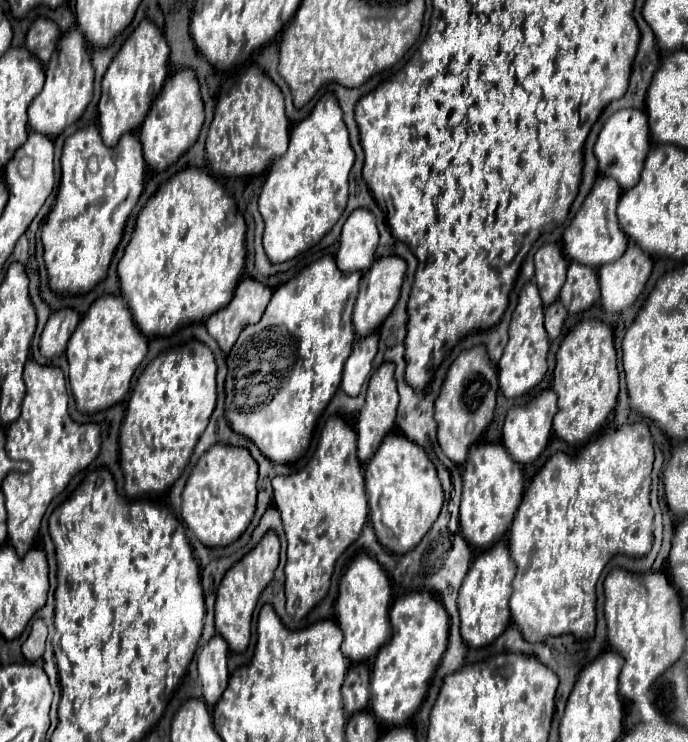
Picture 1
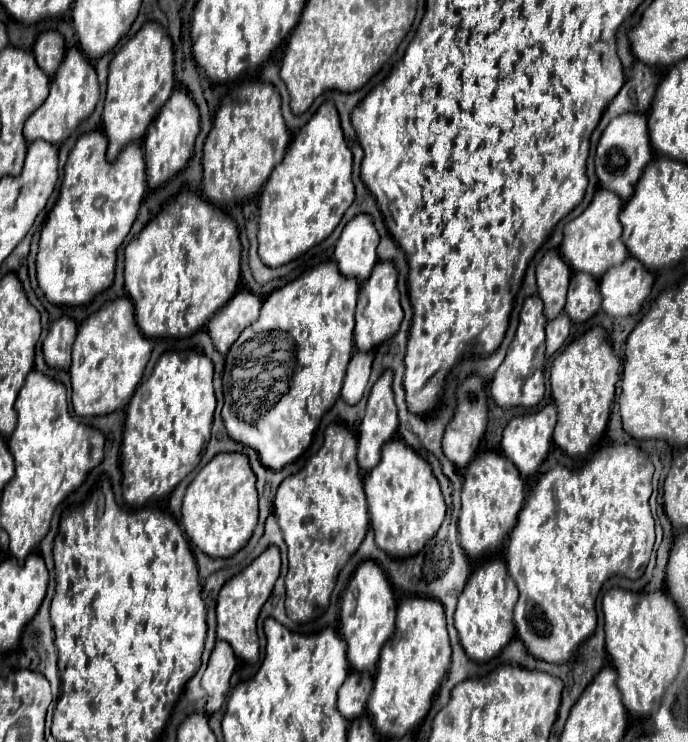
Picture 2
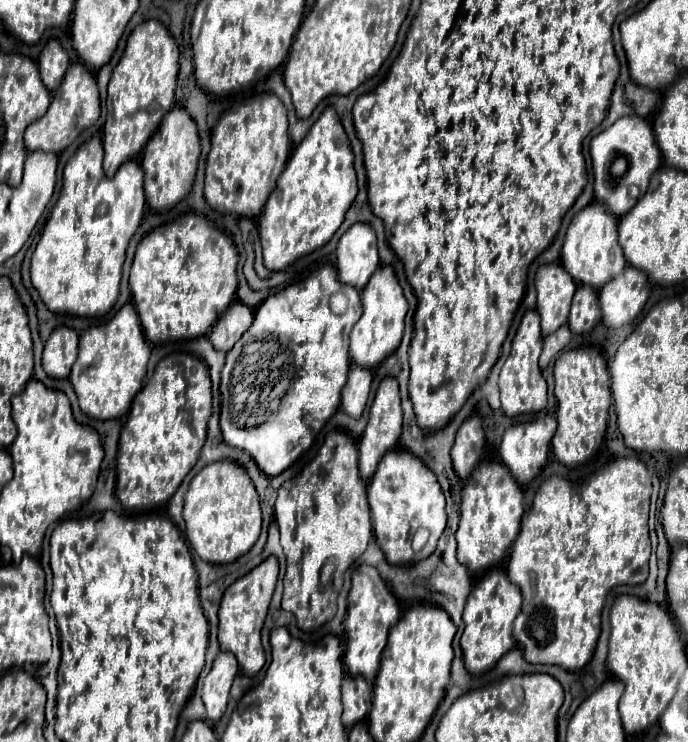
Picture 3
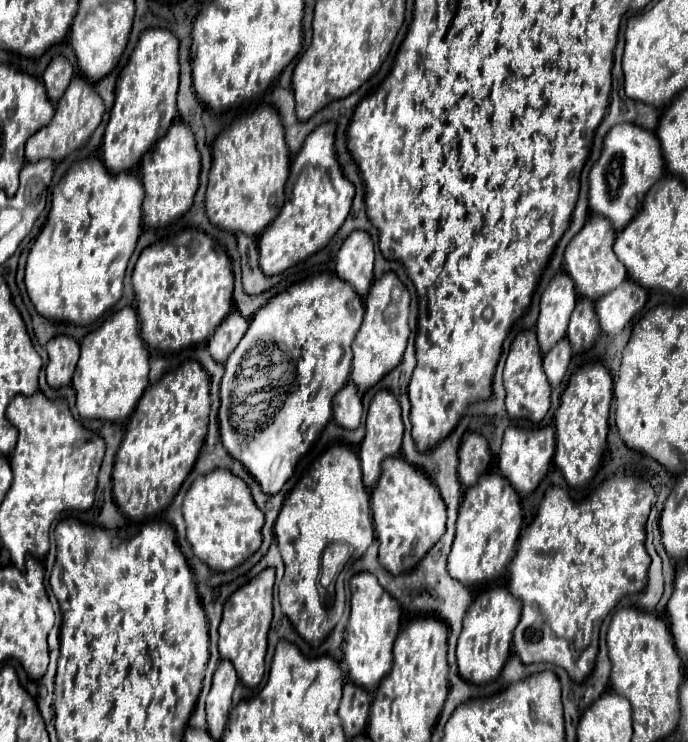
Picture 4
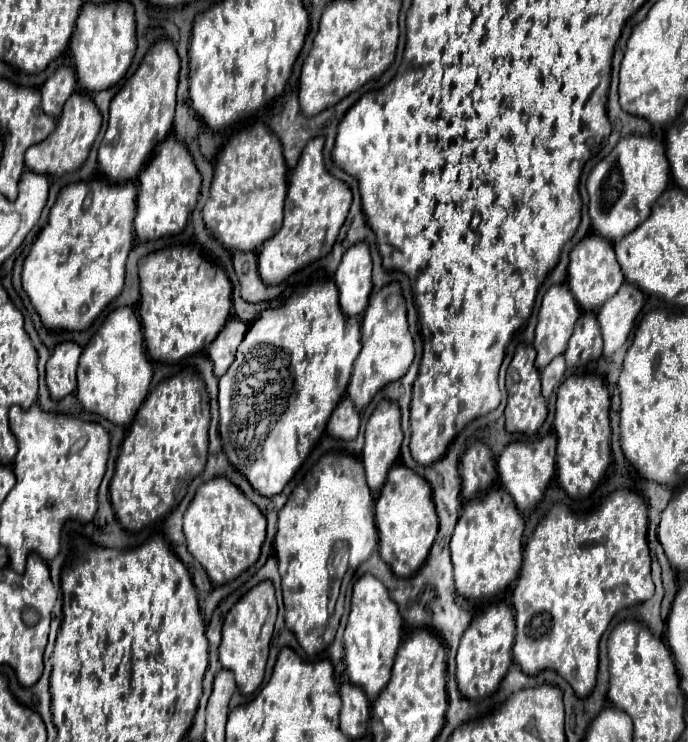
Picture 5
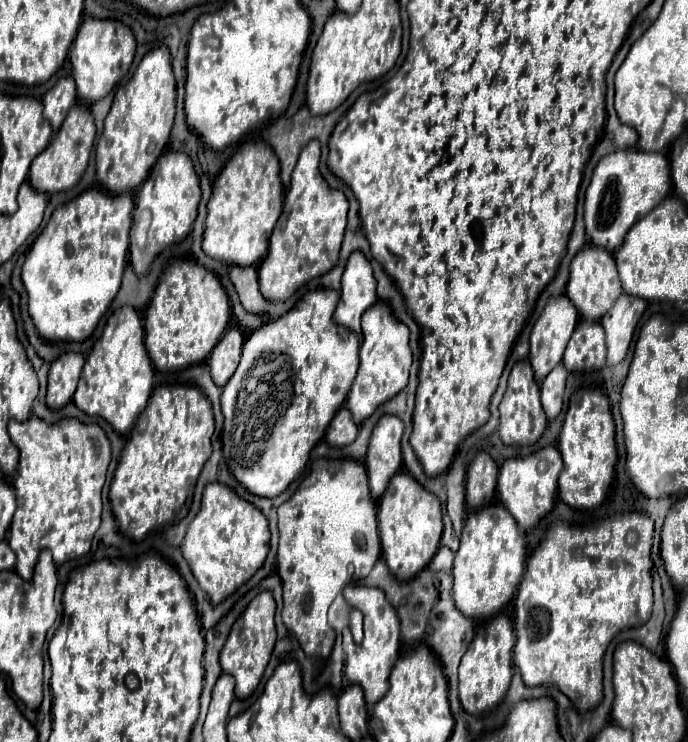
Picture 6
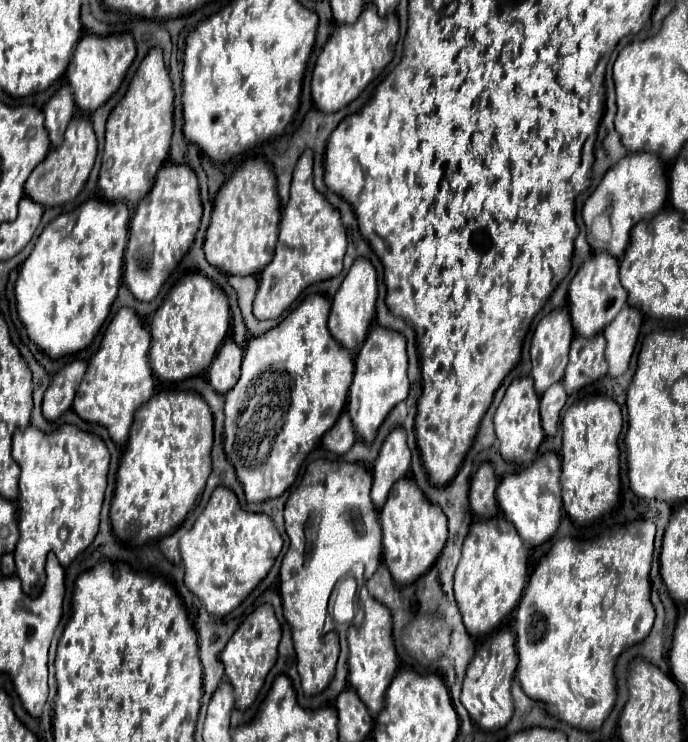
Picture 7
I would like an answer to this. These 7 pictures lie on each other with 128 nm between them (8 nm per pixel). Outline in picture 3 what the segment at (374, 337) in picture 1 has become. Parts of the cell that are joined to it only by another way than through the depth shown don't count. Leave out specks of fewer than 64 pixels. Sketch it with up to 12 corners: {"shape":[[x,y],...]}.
{"shape":[[354,366],[342,388],[340,410],[360,418],[372,372]]}

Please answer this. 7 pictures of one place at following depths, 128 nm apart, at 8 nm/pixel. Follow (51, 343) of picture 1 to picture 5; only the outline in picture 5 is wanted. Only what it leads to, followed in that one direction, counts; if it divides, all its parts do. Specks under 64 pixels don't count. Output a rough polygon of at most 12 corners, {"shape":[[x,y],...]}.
{"shape":[[74,342],[54,348],[46,364],[52,400],[76,390],[82,348]]}

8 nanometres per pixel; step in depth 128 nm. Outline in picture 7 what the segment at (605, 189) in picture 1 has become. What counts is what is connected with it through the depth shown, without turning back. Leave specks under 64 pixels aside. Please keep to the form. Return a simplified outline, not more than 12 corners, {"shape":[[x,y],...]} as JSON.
{"shape":[[592,252],[570,282],[574,332],[600,334],[624,306],[618,260]]}

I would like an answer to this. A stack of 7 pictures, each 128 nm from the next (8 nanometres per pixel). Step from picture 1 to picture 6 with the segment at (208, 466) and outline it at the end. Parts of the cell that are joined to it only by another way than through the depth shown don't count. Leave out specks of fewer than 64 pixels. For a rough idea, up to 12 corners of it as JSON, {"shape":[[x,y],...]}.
{"shape":[[208,484],[182,554],[210,604],[270,550],[266,516]]}

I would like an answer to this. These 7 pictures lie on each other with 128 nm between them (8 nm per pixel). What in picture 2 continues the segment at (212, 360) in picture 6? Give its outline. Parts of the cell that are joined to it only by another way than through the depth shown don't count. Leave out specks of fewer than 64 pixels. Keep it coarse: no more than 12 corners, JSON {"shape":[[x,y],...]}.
{"shape":[[240,290],[208,322],[226,354],[240,332],[258,320],[262,298]]}

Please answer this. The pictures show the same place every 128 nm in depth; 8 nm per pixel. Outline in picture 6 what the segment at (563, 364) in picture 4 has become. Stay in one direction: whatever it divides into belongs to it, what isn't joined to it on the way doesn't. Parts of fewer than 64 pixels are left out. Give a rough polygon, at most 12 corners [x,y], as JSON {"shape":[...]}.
{"shape":[[558,364],[540,384],[550,422],[562,412],[566,372]]}

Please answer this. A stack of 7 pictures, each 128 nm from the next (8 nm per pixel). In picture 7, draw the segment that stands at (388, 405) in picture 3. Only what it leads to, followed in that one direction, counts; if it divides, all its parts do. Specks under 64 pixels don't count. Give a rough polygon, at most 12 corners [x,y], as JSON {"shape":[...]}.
{"shape":[[404,428],[386,438],[372,470],[372,502],[384,506],[406,476],[410,448]]}

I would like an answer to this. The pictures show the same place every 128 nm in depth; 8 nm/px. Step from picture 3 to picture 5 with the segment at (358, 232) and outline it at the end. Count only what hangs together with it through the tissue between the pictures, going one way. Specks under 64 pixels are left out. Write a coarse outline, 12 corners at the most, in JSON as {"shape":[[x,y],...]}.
{"shape":[[366,242],[348,248],[336,270],[340,308],[362,316],[372,292]]}

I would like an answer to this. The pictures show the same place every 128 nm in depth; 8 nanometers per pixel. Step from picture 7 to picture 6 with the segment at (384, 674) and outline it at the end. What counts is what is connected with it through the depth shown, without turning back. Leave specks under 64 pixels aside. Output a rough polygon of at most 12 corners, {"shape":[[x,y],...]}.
{"shape":[[348,586],[364,640],[344,630],[344,674],[368,708],[388,690],[400,650],[396,610],[380,588]]}

